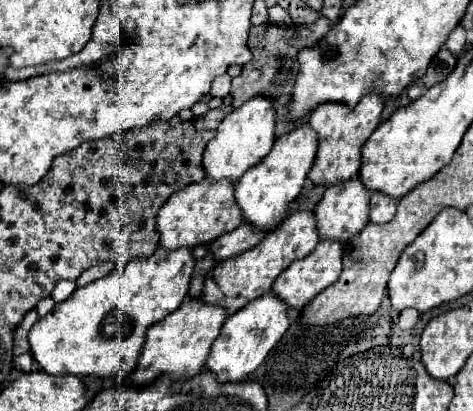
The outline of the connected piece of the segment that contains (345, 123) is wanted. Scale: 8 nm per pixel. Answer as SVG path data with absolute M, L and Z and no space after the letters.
M376 91L364 95L354 109L350 109L344 103L320 103L314 109L310 125L318 133L318 143L320 143L316 161L308 173L308 179L314 185L332 185L340 179L350 179L358 175L358 169L362 165L360 149L366 143L366 139L372 135L372 131L380 125L382 109L384 109L384 95Z

